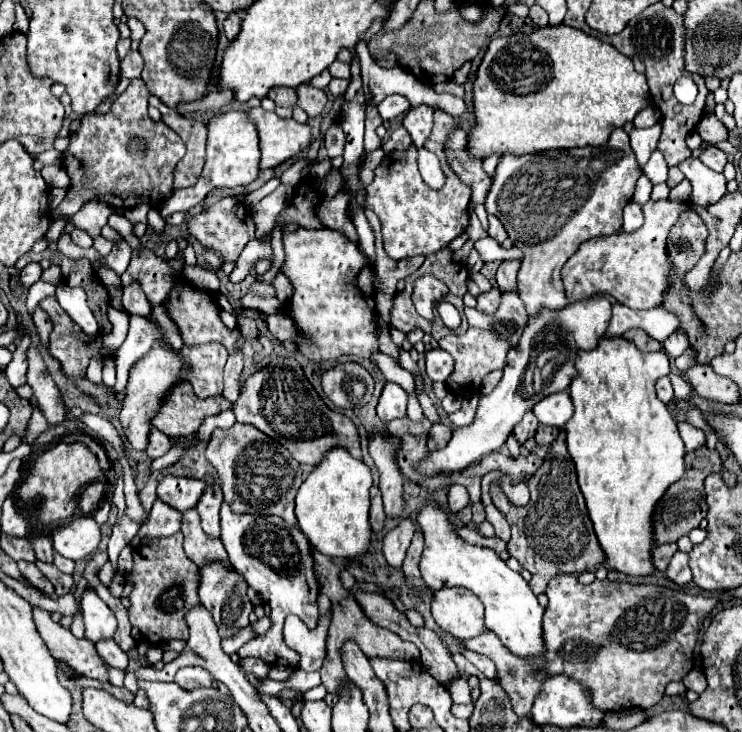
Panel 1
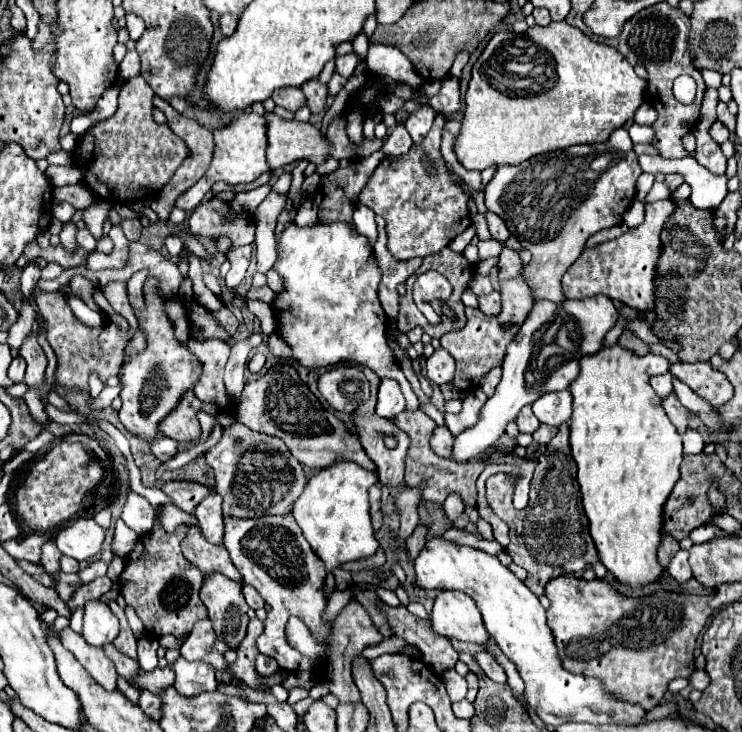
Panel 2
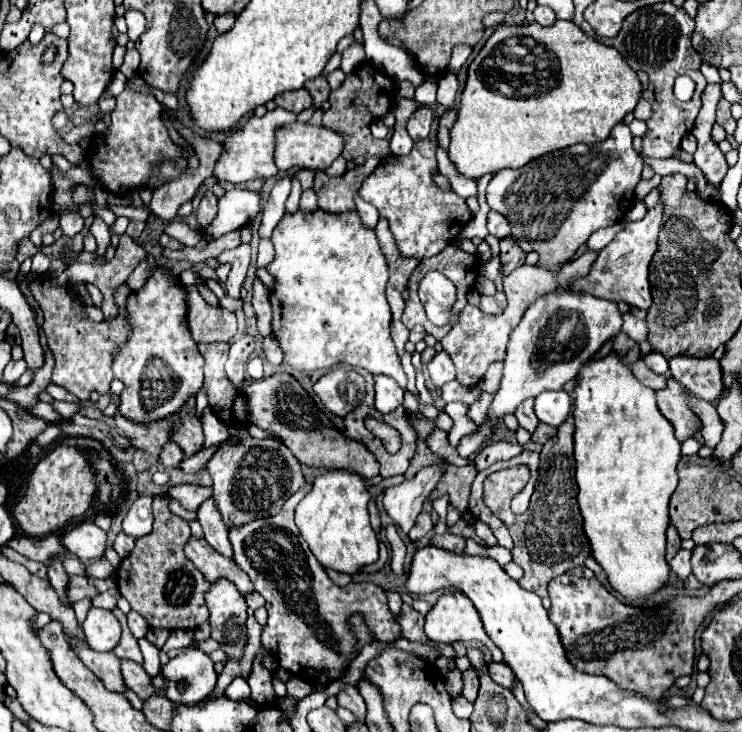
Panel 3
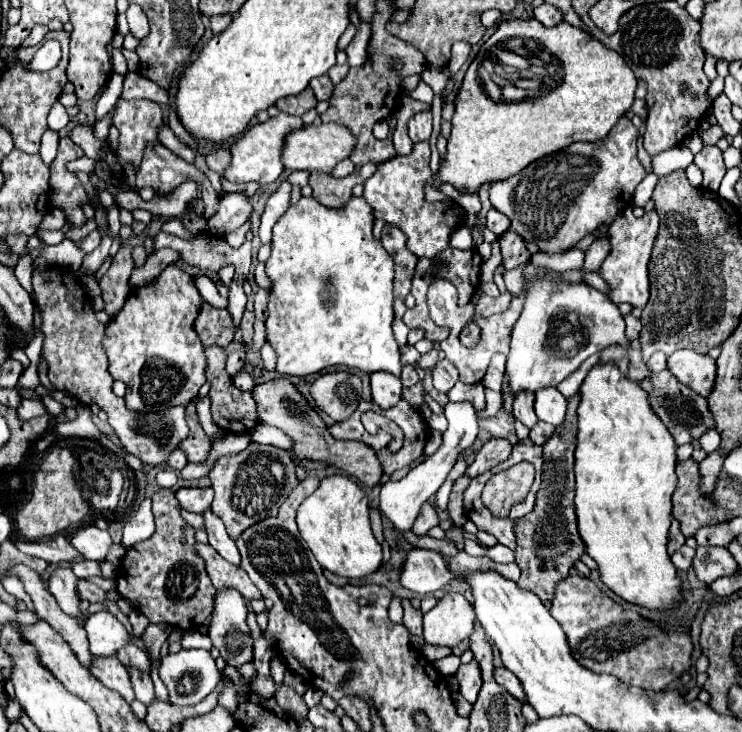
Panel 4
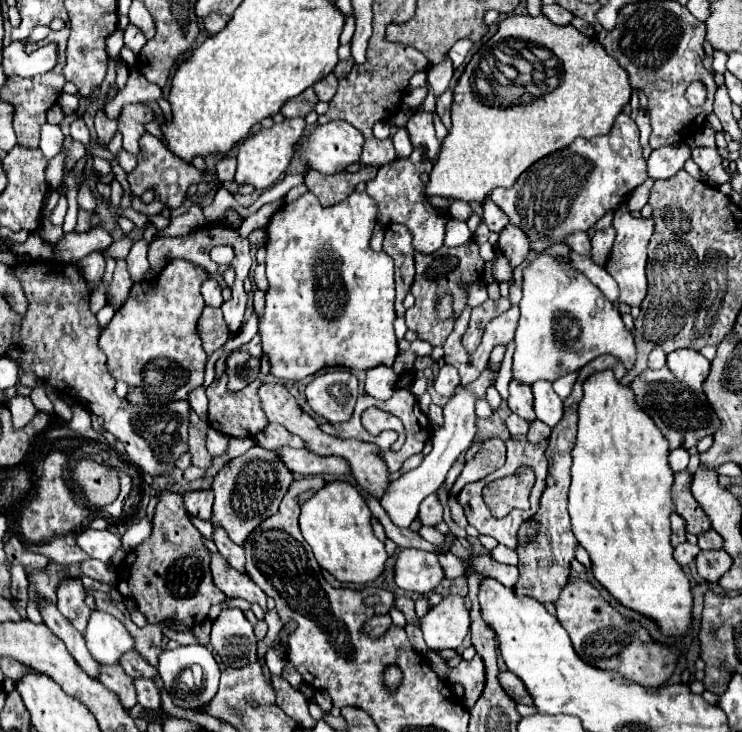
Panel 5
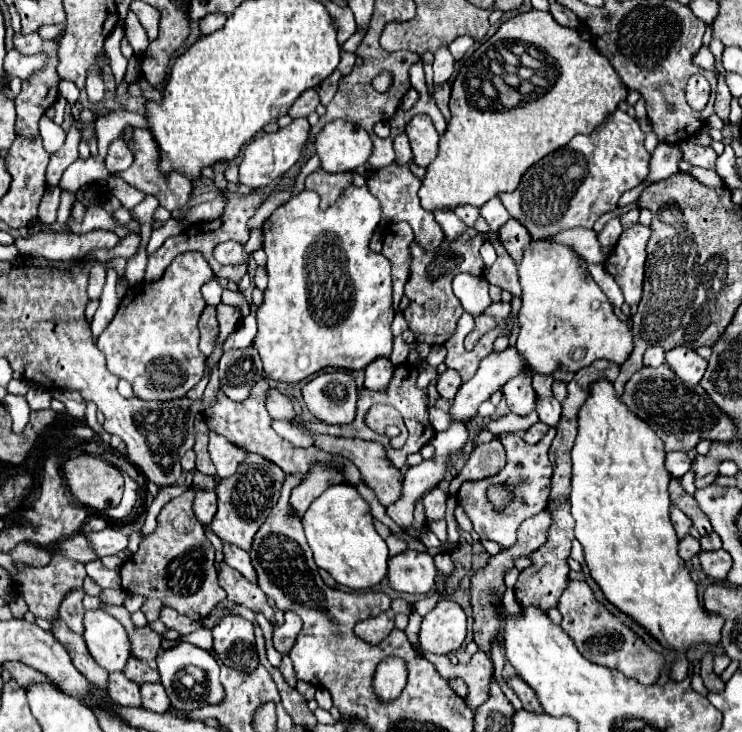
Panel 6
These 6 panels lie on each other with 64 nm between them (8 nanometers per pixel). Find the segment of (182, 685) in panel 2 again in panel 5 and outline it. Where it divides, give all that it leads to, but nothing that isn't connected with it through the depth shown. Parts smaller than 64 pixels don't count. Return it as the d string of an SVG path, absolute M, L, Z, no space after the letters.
M198 644L188 646L176 646L174 650L164 650L158 656L158 672L164 682L166 692L174 700L176 706L198 710L202 704L210 702L212 696L218 692L218 680L220 680L220 668L212 656L212 652Z

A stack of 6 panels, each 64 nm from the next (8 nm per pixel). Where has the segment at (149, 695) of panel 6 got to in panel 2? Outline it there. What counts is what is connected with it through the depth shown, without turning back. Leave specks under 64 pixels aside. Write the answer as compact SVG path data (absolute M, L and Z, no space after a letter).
M112 644L104 646L104 652L106 652L106 656L108 656L108 658L112 658L112 660L114 660L118 674L120 674L124 680L132 682L132 680L140 674L140 664L138 664L136 660L132 660L132 658L128 658L128 656L120 654Z

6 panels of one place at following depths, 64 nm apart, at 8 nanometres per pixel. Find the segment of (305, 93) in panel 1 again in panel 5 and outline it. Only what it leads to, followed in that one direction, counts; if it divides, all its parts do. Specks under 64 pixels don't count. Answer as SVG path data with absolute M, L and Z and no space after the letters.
M328 74L324 80L318 80L314 84L314 90L322 102L330 102L332 96L336 94L336 88L338 88L338 78L334 74Z

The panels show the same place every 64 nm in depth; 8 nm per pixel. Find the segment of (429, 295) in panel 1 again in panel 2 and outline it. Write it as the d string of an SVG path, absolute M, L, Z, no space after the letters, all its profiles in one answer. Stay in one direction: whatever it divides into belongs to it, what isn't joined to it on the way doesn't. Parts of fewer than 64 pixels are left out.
M438 272L420 274L418 280L416 280L416 284L414 284L414 300L416 300L416 306L420 308L420 312L432 324L442 322L442 314L436 312L436 304L446 302L450 294L452 294L450 282L442 274L438 274Z

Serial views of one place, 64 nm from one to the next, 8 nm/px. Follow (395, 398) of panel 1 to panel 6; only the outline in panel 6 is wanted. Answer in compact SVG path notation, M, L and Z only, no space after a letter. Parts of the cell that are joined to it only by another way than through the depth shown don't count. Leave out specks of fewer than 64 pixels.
M380 356L380 360L374 360L372 364L368 364L368 368L364 368L366 372L364 386L370 390L384 390L392 378L392 370L394 370L392 362Z

